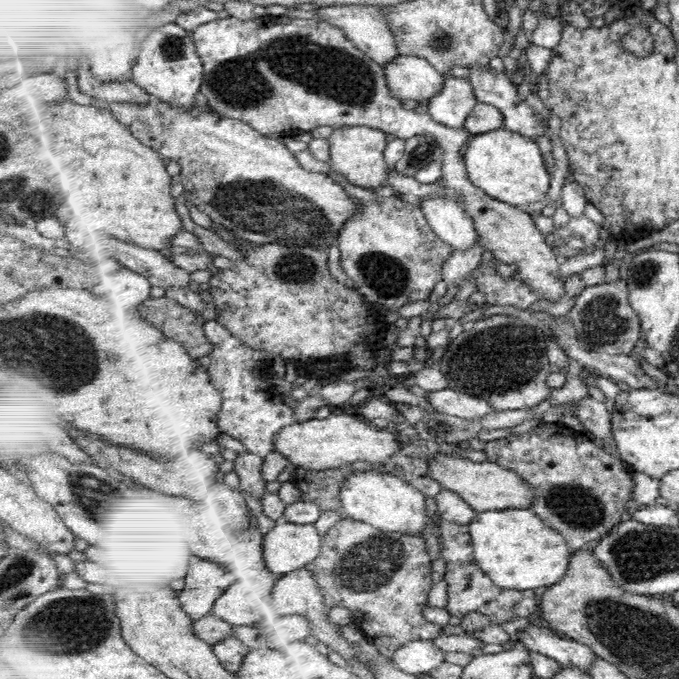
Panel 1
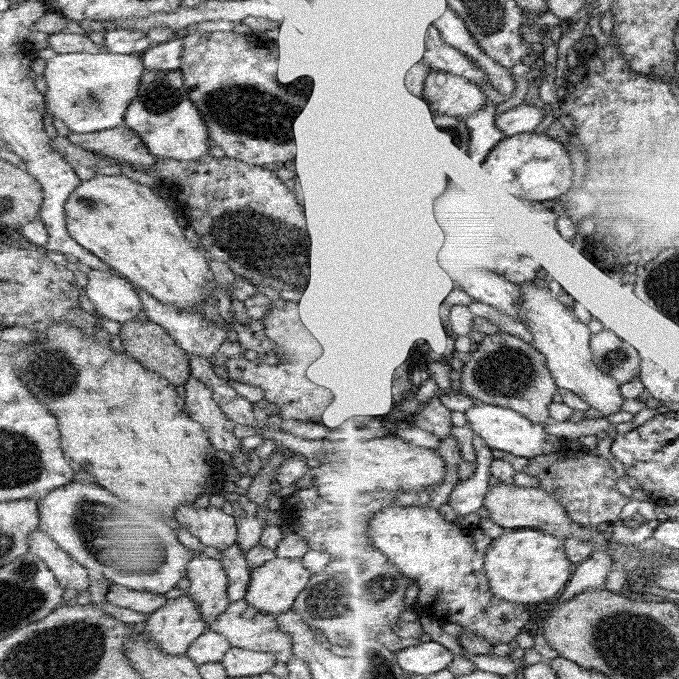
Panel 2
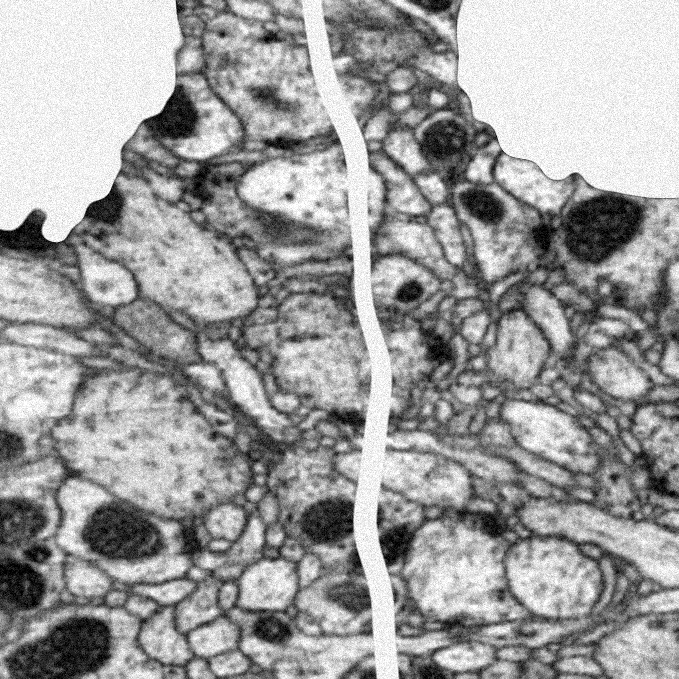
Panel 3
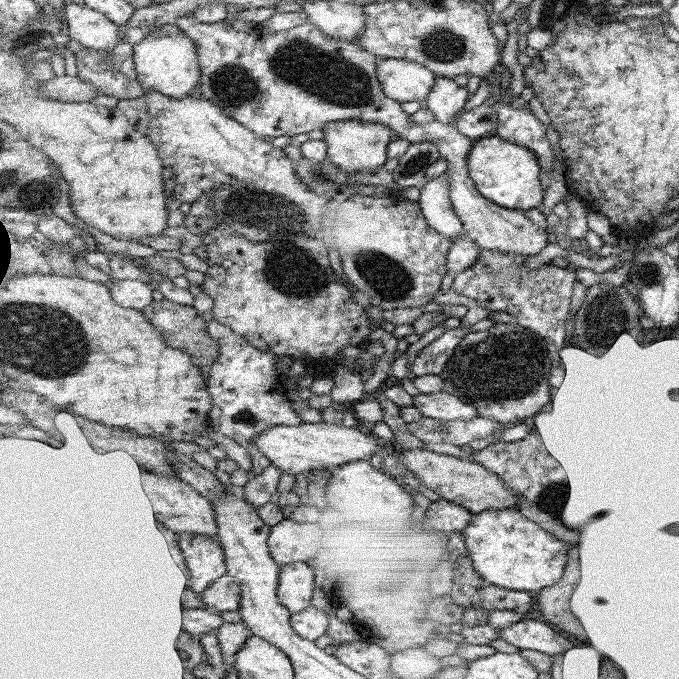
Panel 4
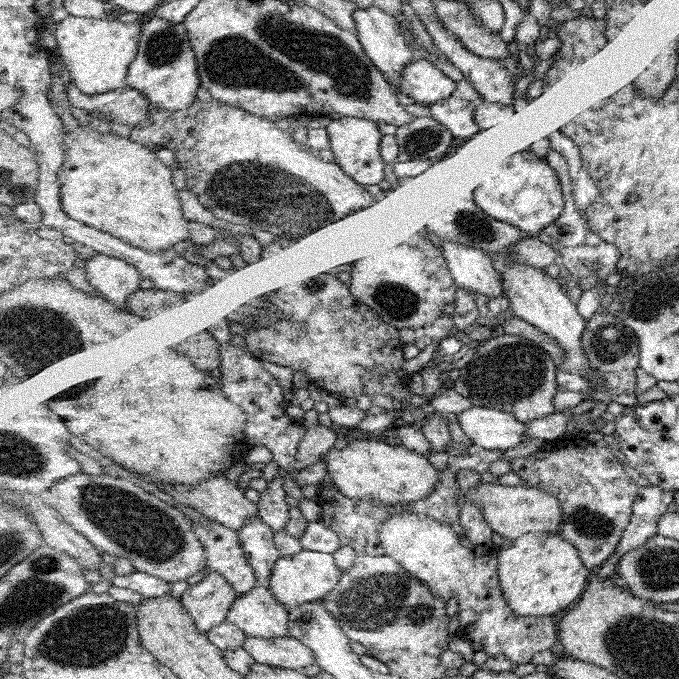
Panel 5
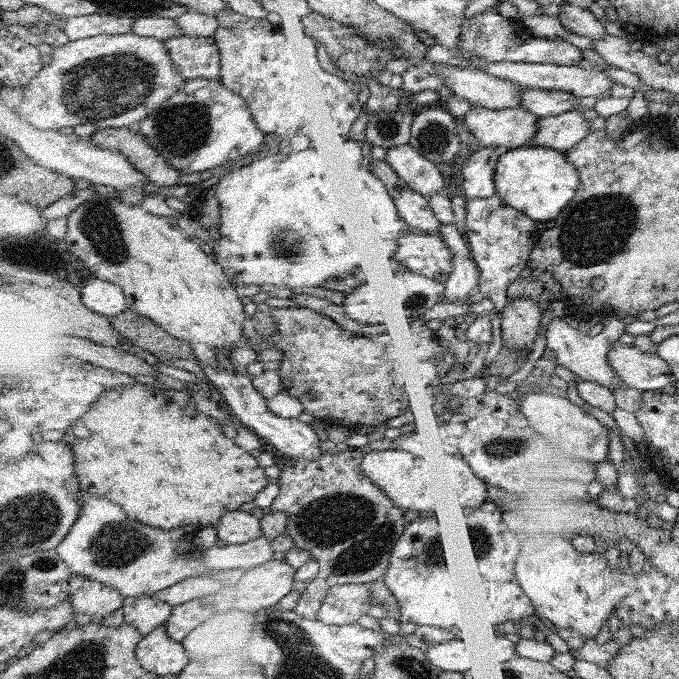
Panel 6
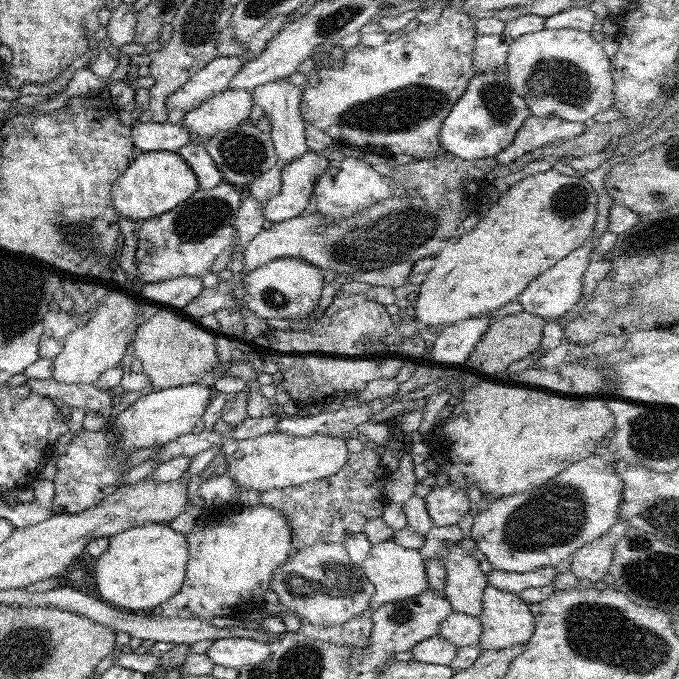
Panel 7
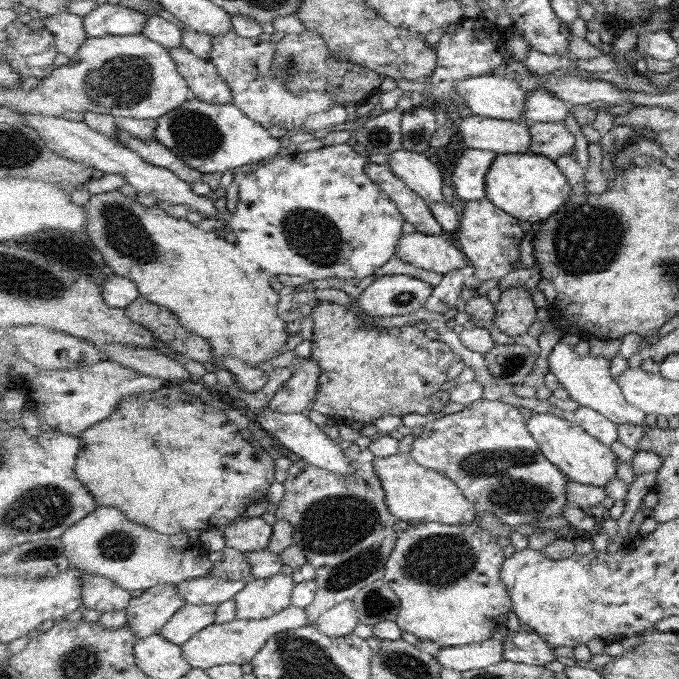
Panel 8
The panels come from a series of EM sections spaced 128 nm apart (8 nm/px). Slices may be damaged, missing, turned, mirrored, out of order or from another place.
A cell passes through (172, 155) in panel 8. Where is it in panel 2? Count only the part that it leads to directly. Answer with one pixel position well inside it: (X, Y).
(123, 144)

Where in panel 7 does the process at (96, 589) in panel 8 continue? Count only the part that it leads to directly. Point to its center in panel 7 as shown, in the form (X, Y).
(590, 561)

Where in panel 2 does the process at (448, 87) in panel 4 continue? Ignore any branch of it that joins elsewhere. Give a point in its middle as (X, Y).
(485, 136)

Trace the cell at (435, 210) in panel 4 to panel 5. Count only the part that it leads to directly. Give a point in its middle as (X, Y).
(474, 270)

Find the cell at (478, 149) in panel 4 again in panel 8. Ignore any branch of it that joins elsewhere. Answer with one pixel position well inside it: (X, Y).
(530, 187)

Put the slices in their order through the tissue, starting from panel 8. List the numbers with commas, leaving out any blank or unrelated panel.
8, 6, 3, 7, 2, 5, 1, 4

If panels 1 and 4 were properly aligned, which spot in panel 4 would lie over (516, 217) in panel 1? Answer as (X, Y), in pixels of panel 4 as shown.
(518, 222)

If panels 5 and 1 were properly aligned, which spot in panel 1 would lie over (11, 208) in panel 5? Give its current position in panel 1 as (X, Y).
(30, 223)

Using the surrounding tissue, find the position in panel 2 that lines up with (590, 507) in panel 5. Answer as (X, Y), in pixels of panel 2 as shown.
(580, 509)

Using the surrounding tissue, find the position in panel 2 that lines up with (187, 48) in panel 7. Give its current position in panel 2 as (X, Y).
(500, 36)

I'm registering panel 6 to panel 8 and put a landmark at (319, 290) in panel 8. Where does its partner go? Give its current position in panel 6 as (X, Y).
(294, 303)

